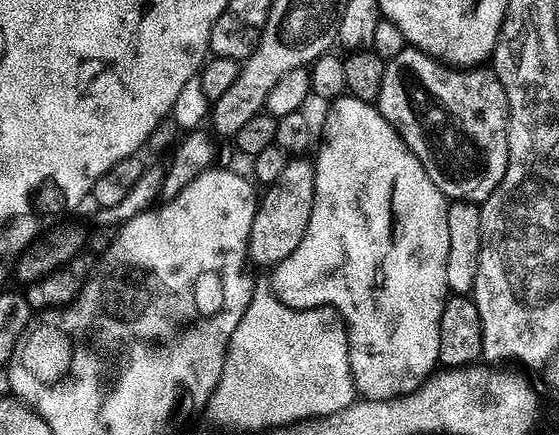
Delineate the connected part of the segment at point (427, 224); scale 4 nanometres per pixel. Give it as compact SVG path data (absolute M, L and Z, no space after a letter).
M346 94L337 97L328 108L329 113L325 116L325 141L321 144L321 153L315 156L315 198L311 218L307 222L307 234L303 242L299 242L299 246L295 246L295 250L291 250L291 254L287 254L287 258L283 258L275 266L272 271L274 274L271 291L289 308L336 308L349 331L349 369L353 375L356 395L361 398L390 400L396 396L411 394L433 375L439 364L439 318L443 314L445 301L451 295L447 282L447 210L450 201L435 186L419 158L408 148L396 129L384 120L376 106Z

